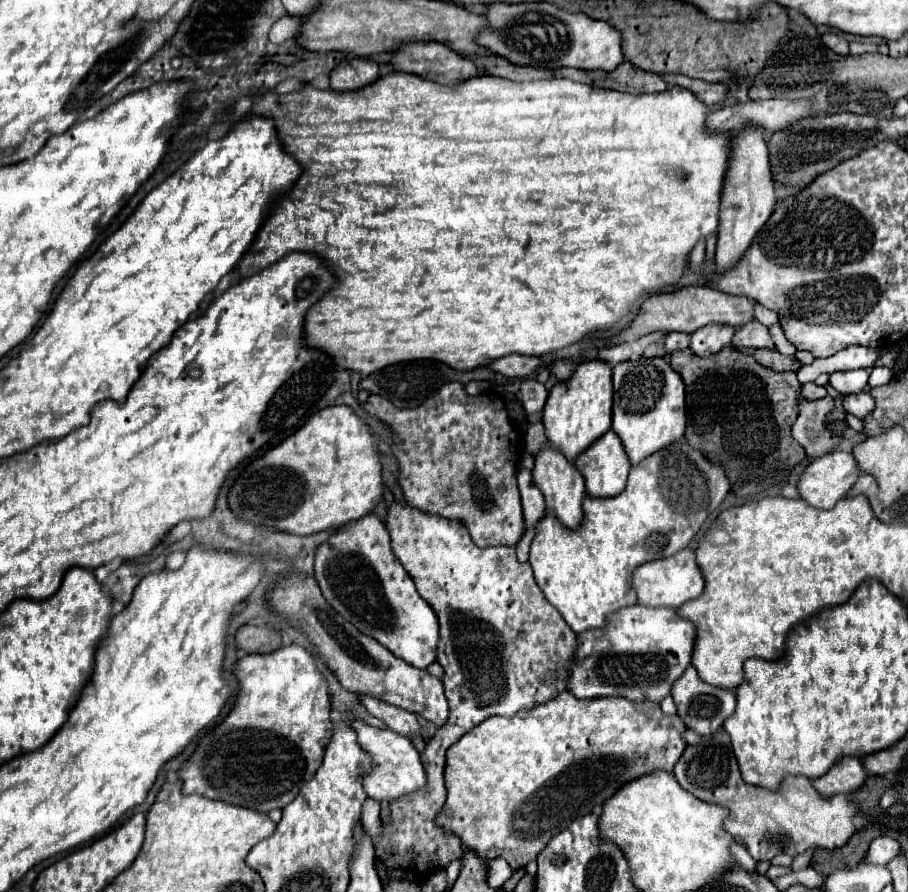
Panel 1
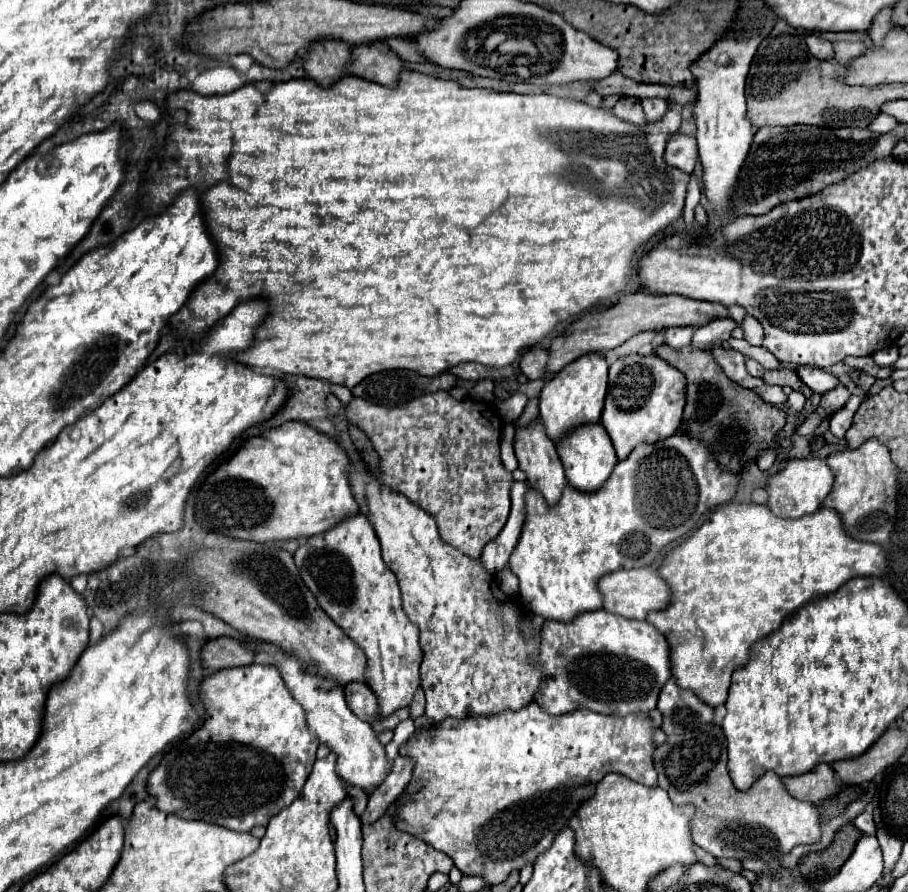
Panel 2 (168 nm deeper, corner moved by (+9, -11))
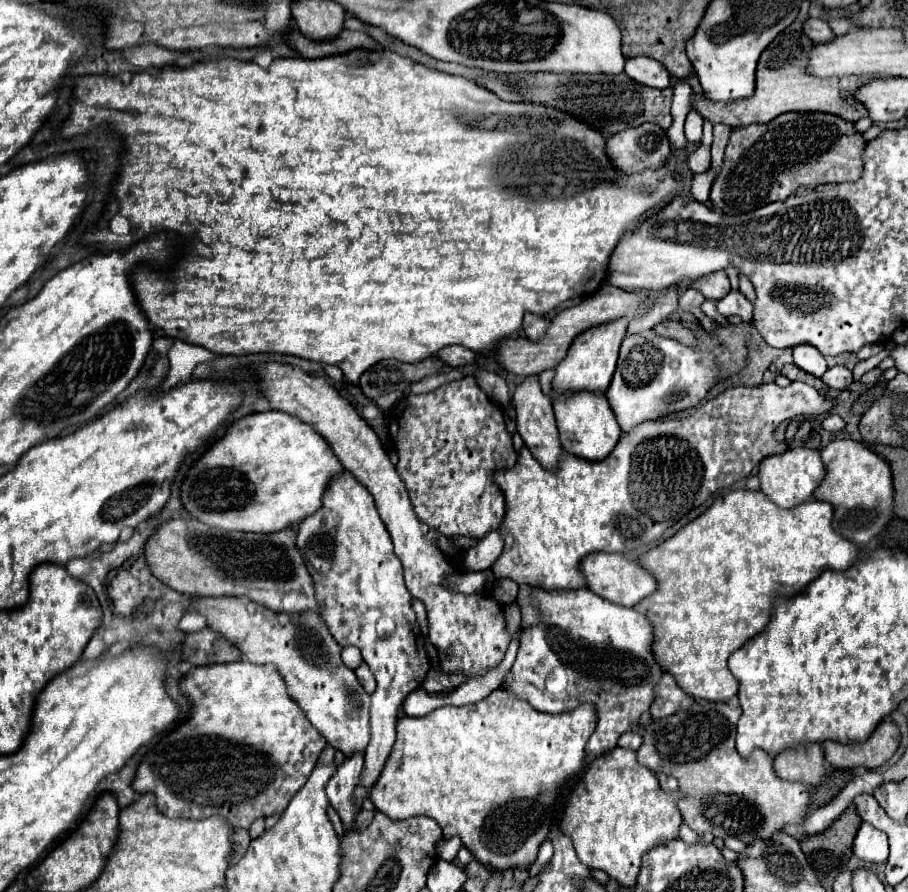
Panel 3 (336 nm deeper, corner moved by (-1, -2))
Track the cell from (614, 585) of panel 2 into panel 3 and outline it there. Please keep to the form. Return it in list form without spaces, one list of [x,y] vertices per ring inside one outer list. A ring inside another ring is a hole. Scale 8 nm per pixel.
[[[592,553],[592,557],[588,557],[588,561],[584,561],[584,575],[588,577],[590,591],[594,591],[596,595],[600,595],[616,605],[624,605],[624,607],[638,605],[644,597],[654,593],[658,587],[656,577],[648,569],[644,569],[634,559],[626,559],[616,553],[596,553],[596,555]]]

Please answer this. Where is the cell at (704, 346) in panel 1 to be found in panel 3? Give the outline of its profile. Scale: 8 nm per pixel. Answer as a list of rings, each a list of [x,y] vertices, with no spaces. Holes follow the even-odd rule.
[[[730,291],[728,293],[728,297],[724,297],[724,299],[720,299],[718,303],[716,303],[716,307],[718,307],[718,313],[722,315],[722,317],[730,317],[730,315],[738,315],[738,317],[742,317],[742,321],[752,321],[752,305],[750,305],[750,301],[740,293],[740,291]]]

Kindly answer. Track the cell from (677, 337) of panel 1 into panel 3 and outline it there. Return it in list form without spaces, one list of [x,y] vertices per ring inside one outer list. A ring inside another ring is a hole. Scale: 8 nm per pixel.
[[[684,289],[684,293],[680,295],[680,309],[688,317],[692,317],[692,309],[700,309],[702,303],[704,303],[702,293],[696,293],[694,289]]]

